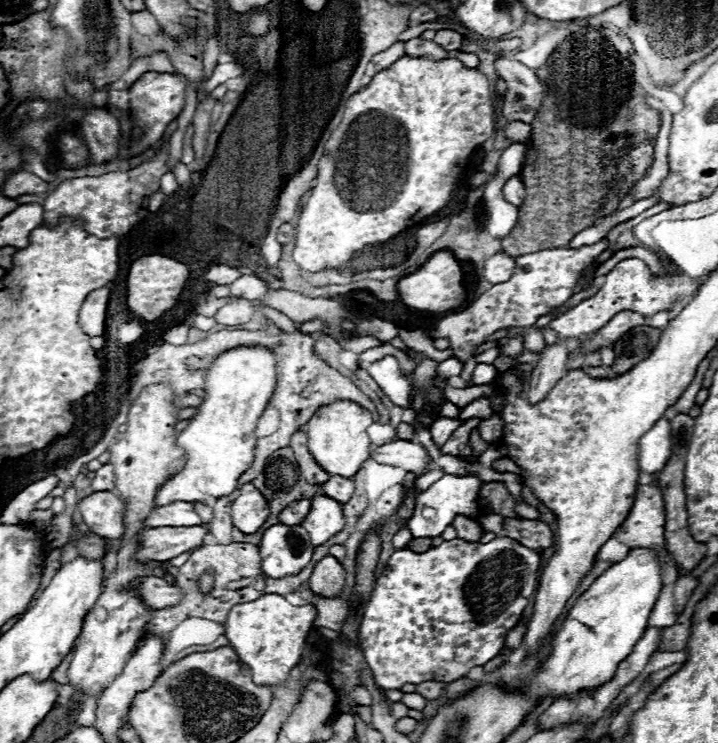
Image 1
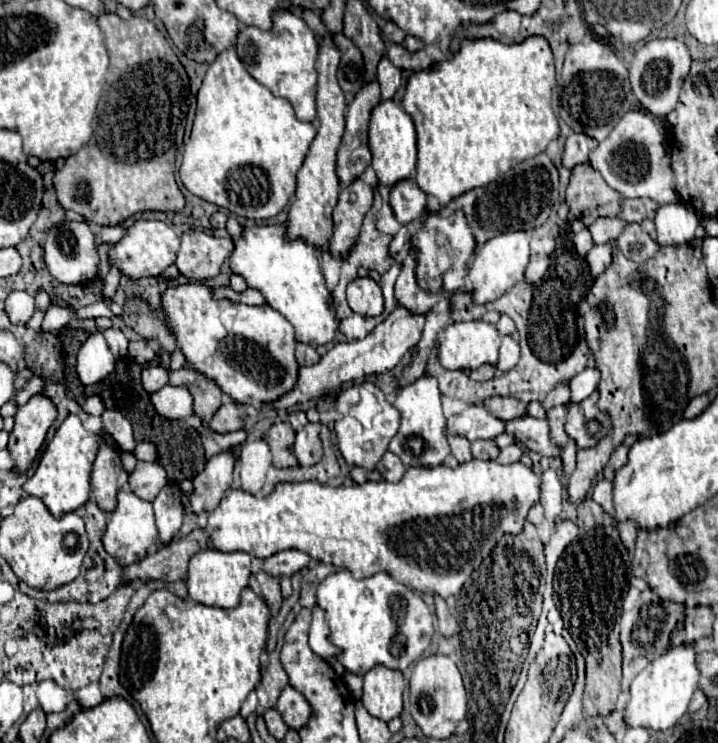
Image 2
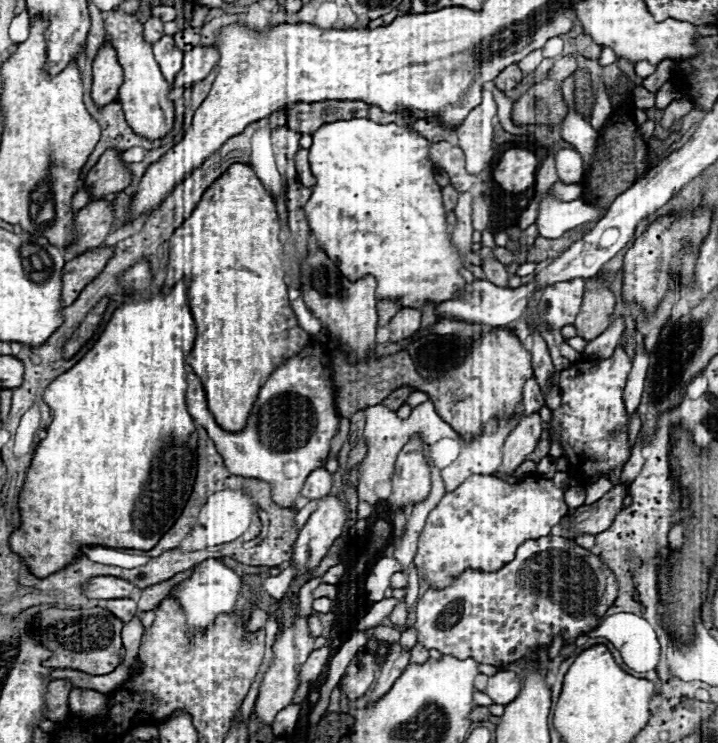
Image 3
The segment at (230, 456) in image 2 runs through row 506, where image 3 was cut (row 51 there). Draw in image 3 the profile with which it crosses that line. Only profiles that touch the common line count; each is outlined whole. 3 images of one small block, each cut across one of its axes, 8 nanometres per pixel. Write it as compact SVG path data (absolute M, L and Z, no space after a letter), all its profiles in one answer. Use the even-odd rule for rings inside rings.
M196 46L190 52L184 54L184 68L176 74L174 84L170 88L182 88L192 86L200 80L204 80L210 70L216 66L218 54L212 46Z

